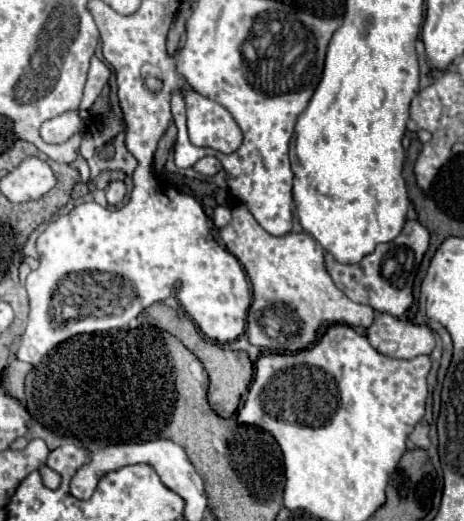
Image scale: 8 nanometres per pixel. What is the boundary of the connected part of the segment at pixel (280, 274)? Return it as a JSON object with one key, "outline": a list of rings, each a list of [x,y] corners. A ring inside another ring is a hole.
{"outline":[[[244,203],[234,205],[232,221],[220,231],[226,249],[240,261],[252,283],[254,301],[248,313],[246,335],[252,345],[278,353],[296,353],[316,341],[318,331],[330,323],[342,323],[352,327],[370,327],[374,309],[350,301],[330,279],[324,267],[324,249],[308,233],[288,233],[282,237],[266,233]],[[274,305],[286,305],[300,321],[298,327],[282,327],[282,315],[264,315],[264,327],[260,327],[258,313]]]}

